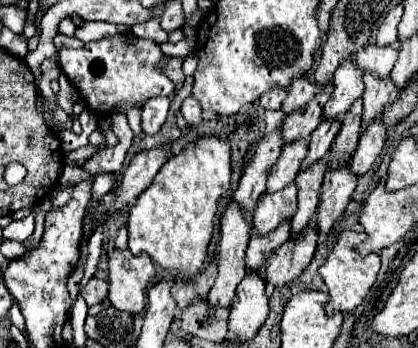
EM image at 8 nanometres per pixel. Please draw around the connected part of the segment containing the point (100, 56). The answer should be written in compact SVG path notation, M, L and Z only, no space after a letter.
M132 33L92 41L80 49L60 49L60 69L96 113L110 113L126 101L140 105L146 99L170 95L174 91L174 83L156 67L160 59L162 51L158 43L140 39Z

